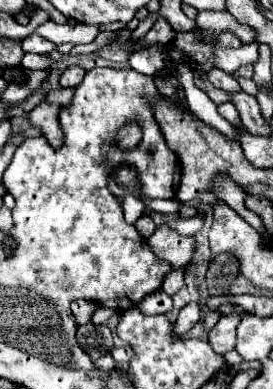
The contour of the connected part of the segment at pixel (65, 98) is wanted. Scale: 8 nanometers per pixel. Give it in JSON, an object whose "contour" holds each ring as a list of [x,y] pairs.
{"contour":[[[59,88],[55,91],[49,91],[49,103],[63,107],[70,103],[73,97],[74,88]]]}

